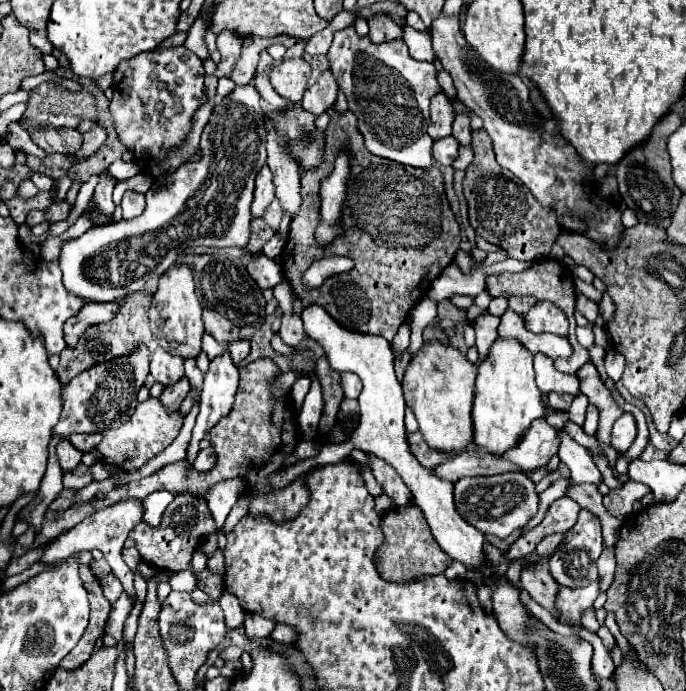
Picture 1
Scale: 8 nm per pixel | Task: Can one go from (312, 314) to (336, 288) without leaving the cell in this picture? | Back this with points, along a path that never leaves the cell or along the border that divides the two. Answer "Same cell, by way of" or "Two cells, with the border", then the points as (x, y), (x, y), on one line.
Two cells, with the border (304, 306), (318, 303), (327, 310), (327, 313), (335, 321), (343, 324), (343, 327), (347, 327), (351, 331), (380, 335), (391, 342)

